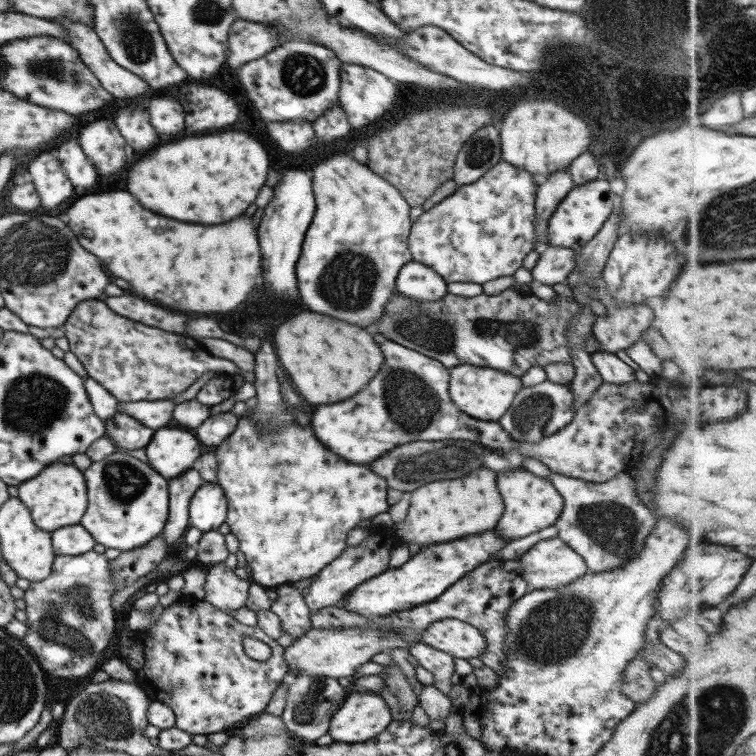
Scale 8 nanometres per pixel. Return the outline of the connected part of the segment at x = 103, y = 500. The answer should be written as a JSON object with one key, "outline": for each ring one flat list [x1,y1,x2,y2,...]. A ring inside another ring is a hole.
{"outline":[[116,450,104,459,91,463,82,473,87,484,87,507,78,523,91,535,95,544,100,544,105,549,117,549,125,554,149,543,149,540,155,539,163,530,168,512,167,482,157,472,153,472,149,464]]}

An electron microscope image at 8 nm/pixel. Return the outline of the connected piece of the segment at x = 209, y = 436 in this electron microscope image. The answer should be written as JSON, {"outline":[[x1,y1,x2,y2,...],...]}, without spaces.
{"outline":[[230,410,210,415,195,428,195,436,199,442,203,442,207,446,209,444,217,446,233,432,239,417]]}

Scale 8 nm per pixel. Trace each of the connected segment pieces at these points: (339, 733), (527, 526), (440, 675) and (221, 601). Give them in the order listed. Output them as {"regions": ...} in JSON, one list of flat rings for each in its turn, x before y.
{"regions":[[[348,691,331,716,327,734,333,741,360,743,377,736,391,721,388,706,378,694]],[[522,466,513,470,505,470,497,474,497,490,503,498,505,510,497,522,497,534,503,536,503,540,515,540,533,534,541,528,547,528,557,521,562,510,562,498,553,489,549,480,539,478]],[[421,642,413,643,408,648,408,653,413,656,421,668,431,672,433,677,432,685,447,695,451,685,449,677,454,673,452,656]],[[223,563,209,565,204,572,205,602,213,605,223,614,231,616,234,610,244,606,248,595,248,583,239,579,232,568]]]}

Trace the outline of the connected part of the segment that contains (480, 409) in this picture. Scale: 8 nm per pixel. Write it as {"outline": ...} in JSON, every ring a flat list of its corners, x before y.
{"outline":[[461,364,449,370,449,398,453,404,465,412,471,418,485,420,489,422,498,422,501,414,509,408,513,396,521,390,522,384,517,376,505,371,499,372,499,369,491,367,471,366,471,364]]}

